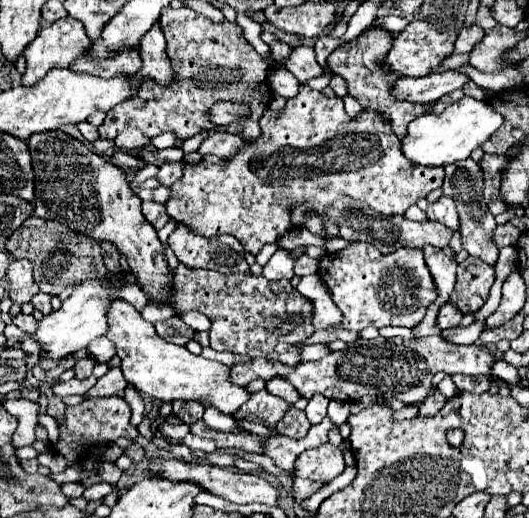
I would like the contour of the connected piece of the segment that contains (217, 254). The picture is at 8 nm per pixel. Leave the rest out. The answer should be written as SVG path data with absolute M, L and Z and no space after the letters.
M179 222L169 236L169 248L175 252L181 264L191 268L209 268L223 274L249 272L243 246L235 236L229 234L205 238Z

